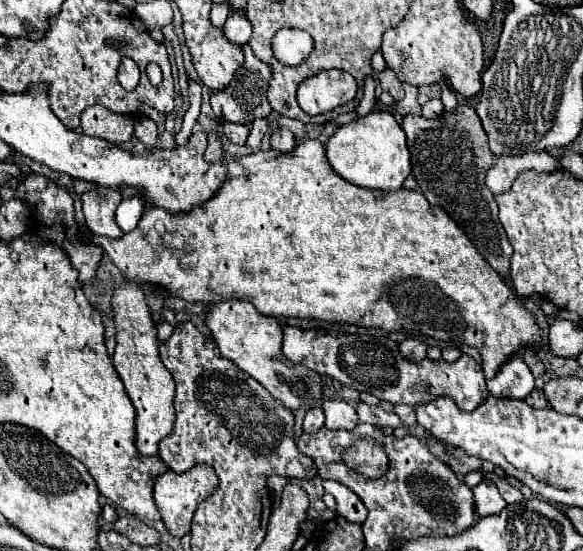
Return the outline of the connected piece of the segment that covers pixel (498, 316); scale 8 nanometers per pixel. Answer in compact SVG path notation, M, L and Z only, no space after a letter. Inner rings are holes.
M304 140L298 142L294 150L290 152L278 152L278 150L258 150L248 156L238 156L228 160L228 180L224 182L224 188L220 188L218 196L208 200L204 208L196 208L196 212L190 212L188 216L168 216L168 212L160 212L160 208L146 208L142 214L142 220L132 232L122 234L120 238L109 239L89 232L90 240L95 245L100 245L110 260L130 278L128 284L118 288L112 298L114 308L114 322L116 322L116 352L112 356L112 362L118 370L120 380L124 382L124 388L136 408L136 446L142 456L154 456L158 454L158 442L172 432L174 424L174 380L170 372L164 368L160 356L158 356L158 334L154 320L150 318L150 310L144 300L144 284L156 284L170 292L172 296L178 296L186 302L224 302L224 300L248 300L256 306L256 310L264 316L272 318L314 318L314 320L326 320L326 322L340 322L340 324L356 324L364 328L380 328L386 332L406 332L406 334L422 334L432 340L440 342L456 342L456 344L468 344L476 346L482 354L483 374L486 380L494 378L496 372L504 362L508 362L514 354L526 348L538 348L542 346L542 330L536 322L536 318L530 314L530 310L524 308L522 300L510 290L510 286L504 282L504 278L494 272L494 268L488 266L486 258L480 256L480 252L474 248L472 240L462 232L462 228L448 216L448 212L440 206L428 204L426 196L416 190L398 188L394 192L376 192L370 188L360 188L356 184L348 184L344 178L336 176L332 172L332 166L328 164L324 156L324 146L318 140Z

